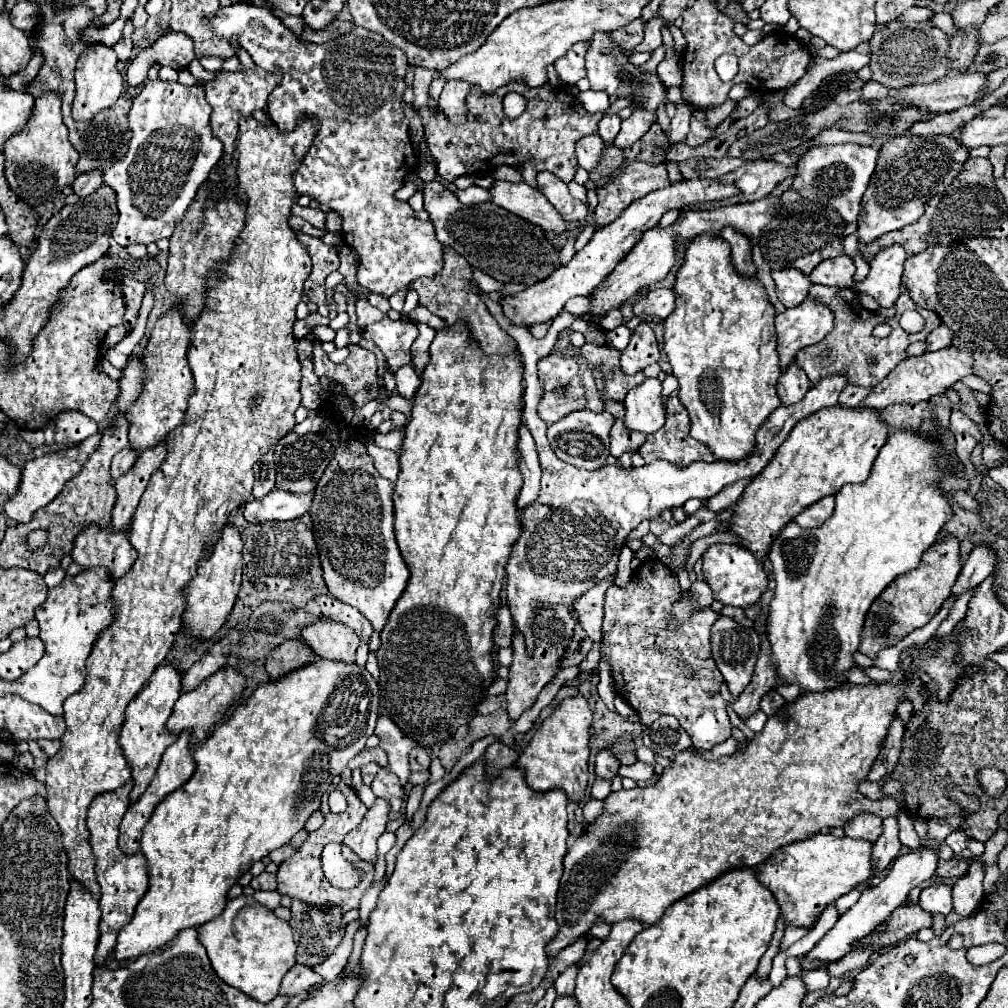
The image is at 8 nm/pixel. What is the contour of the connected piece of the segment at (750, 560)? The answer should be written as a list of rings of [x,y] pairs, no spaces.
[[[711,544],[703,552],[703,566],[701,572],[707,580],[707,584],[713,590],[713,598],[725,606],[737,606],[737,608],[749,608],[753,606],[761,594],[767,590],[769,578],[763,568],[763,564],[743,546],[737,544]]]

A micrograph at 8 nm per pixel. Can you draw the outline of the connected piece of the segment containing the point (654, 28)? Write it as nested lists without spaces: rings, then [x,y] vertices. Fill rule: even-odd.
[[[655,14],[645,24],[645,38],[643,38],[643,42],[635,50],[639,50],[639,52],[651,52],[651,50],[659,48],[661,46],[661,26],[663,26],[663,18],[659,14]]]

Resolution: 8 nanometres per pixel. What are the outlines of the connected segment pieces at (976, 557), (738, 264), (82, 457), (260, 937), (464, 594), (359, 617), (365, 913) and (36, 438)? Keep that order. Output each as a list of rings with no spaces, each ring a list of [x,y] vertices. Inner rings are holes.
[[[977,544],[969,554],[967,562],[963,564],[959,582],[953,586],[953,594],[961,596],[965,590],[981,584],[993,572],[993,564],[995,564],[993,560],[995,560],[995,554],[989,548],[989,544]]]
[[[725,228],[721,236],[731,244],[731,260],[735,270],[747,278],[757,276],[757,268],[751,260],[751,242],[743,234],[735,232],[733,228]]]
[[[101,432],[89,436],[87,440],[77,444],[75,448],[51,452],[51,454],[45,454],[41,458],[35,458],[31,462],[27,462],[23,466],[23,470],[21,470],[21,474],[23,474],[21,488],[19,488],[17,496],[9,498],[9,502],[5,504],[5,514],[9,518],[13,518],[15,522],[29,522],[33,518],[35,510],[39,510],[45,504],[49,504],[53,500],[53,496],[57,496],[57,492],[61,492],[61,488],[83,470],[83,464],[89,460],[91,452],[99,446],[99,442],[101,442]]]
[[[253,896],[229,900],[225,910],[217,918],[201,924],[197,932],[217,976],[257,1002],[273,1000],[279,994],[283,976],[295,966],[295,940],[289,922],[277,918],[273,910],[259,904]]]
[[[461,320],[453,326],[443,328],[437,332],[435,340],[429,348],[431,362],[427,364],[423,372],[423,380],[419,390],[415,392],[415,406],[413,406],[413,418],[405,426],[405,440],[401,446],[401,472],[395,484],[395,536],[399,550],[403,554],[403,560],[411,572],[409,582],[401,598],[397,600],[395,608],[391,610],[385,628],[381,630],[381,648],[377,650],[379,658],[379,686],[381,686],[381,700],[385,706],[387,716],[401,728],[401,732],[411,738],[419,746],[433,746],[433,744],[445,744],[455,736],[455,730],[459,726],[465,726],[471,722],[471,718],[477,714],[477,704],[485,698],[489,686],[495,682],[495,662],[493,662],[493,630],[497,626],[497,610],[501,602],[501,590],[505,582],[505,564],[511,552],[511,546],[521,536],[521,520],[517,512],[517,496],[521,488],[521,474],[517,472],[517,428],[521,424],[521,408],[523,408],[523,364],[515,356],[485,356],[477,344],[469,348],[469,330]]]
[[[319,594],[313,598],[319,606],[321,606],[321,614],[323,616],[331,616],[333,620],[337,622],[343,622],[343,624],[349,624],[361,640],[369,640],[371,634],[373,634],[373,626],[369,624],[369,620],[353,606],[333,598],[331,594]]]
[[[381,882],[379,886],[371,886],[371,888],[367,888],[367,892],[363,894],[363,898],[361,898],[361,906],[359,906],[359,910],[361,910],[361,918],[359,918],[359,922],[361,922],[361,924],[367,924],[367,918],[369,918],[371,910],[375,908],[377,896],[379,896],[379,892],[383,890],[381,886],[383,886],[383,882]]]
[[[21,430],[20,436],[31,446],[39,447],[45,443],[43,430]]]

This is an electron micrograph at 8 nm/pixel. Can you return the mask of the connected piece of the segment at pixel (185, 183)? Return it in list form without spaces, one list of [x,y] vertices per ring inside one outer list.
[[[145,80],[141,92],[133,98],[129,110],[129,130],[133,132],[127,154],[105,170],[105,184],[117,194],[119,222],[113,228],[113,238],[117,244],[127,246],[131,242],[149,244],[161,238],[171,238],[177,222],[187,212],[193,202],[197,188],[207,180],[213,166],[219,162],[223,154],[223,144],[217,140],[209,126],[211,108],[205,100],[203,86],[183,86],[179,82],[163,82],[163,80]]]

